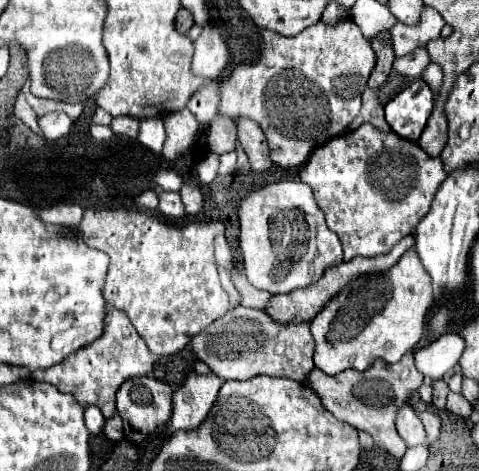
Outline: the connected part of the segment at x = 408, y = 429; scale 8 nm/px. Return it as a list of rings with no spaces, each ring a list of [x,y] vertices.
[[[404,403],[404,405],[398,409],[396,429],[398,429],[400,437],[406,441],[408,447],[420,445],[420,443],[424,443],[424,439],[426,439],[426,431],[424,431],[418,415],[414,413],[414,409],[412,409],[408,403]]]

